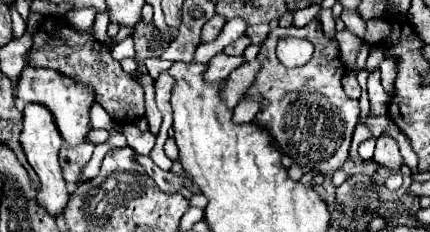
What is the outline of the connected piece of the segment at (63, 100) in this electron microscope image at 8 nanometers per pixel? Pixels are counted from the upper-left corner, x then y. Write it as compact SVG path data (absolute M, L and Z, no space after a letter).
M26 66L22 70L22 78L18 84L18 98L22 102L34 102L34 104L42 104L50 110L54 124L60 132L60 136L72 144L78 146L88 138L88 132L92 130L90 124L90 108L94 104L94 88L88 84L78 82L76 78L62 74L58 70L50 70L50 68L32 68Z

